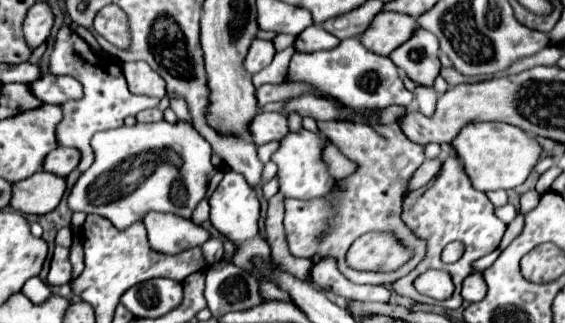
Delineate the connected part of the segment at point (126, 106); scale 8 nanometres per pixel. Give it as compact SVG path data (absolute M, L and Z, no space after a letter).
M64 24L56 34L48 70L50 70L50 74L72 76L84 86L84 96L80 100L68 100L68 104L60 106L62 120L56 126L56 144L70 146L80 152L80 164L76 166L78 172L86 172L94 160L94 154L90 150L90 138L94 132L120 128L126 116L134 116L140 110L158 106L158 98L132 94L126 86L120 66L110 58L100 58L76 32L72 32L68 28L68 24Z

